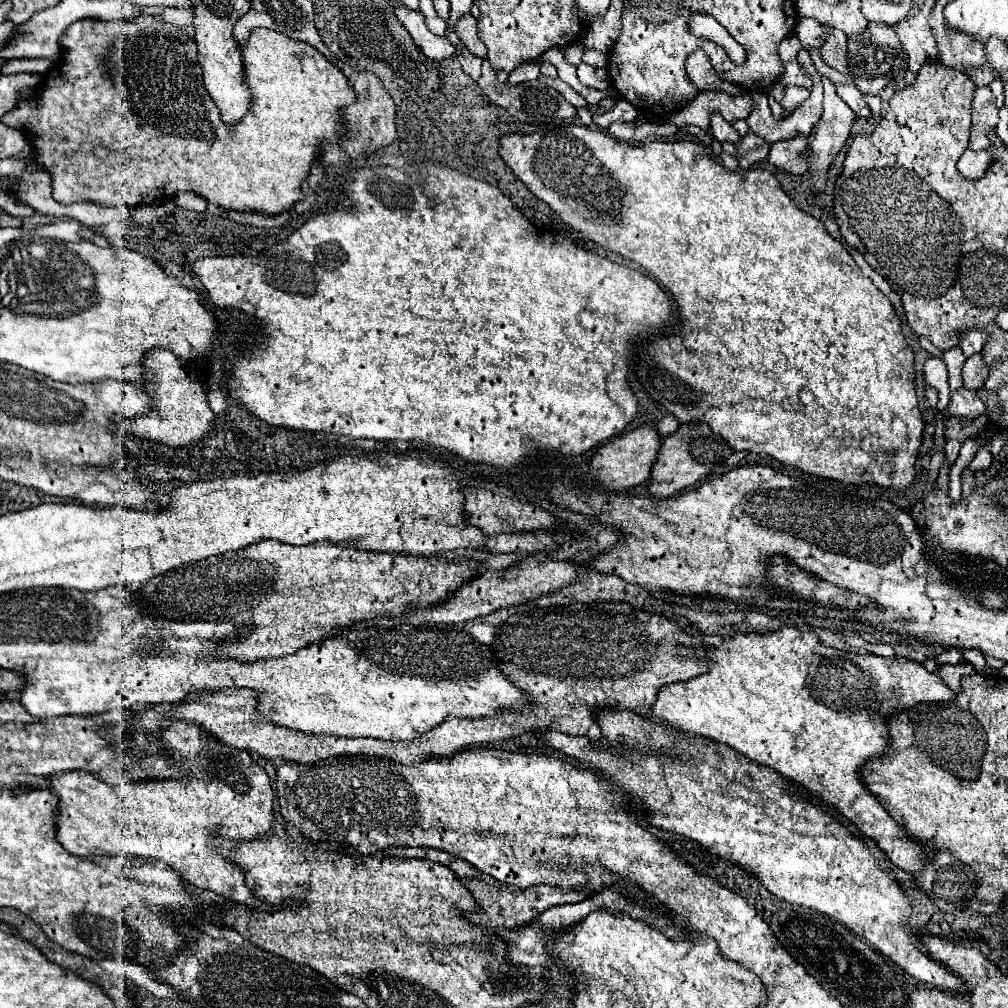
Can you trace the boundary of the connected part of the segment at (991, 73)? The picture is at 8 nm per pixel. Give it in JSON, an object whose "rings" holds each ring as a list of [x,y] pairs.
{"rings":[[[985,62],[983,66],[969,68],[969,78],[977,88],[981,88],[991,84],[993,80],[1001,80],[1001,74],[997,70],[993,70],[993,66],[989,62]]]}

